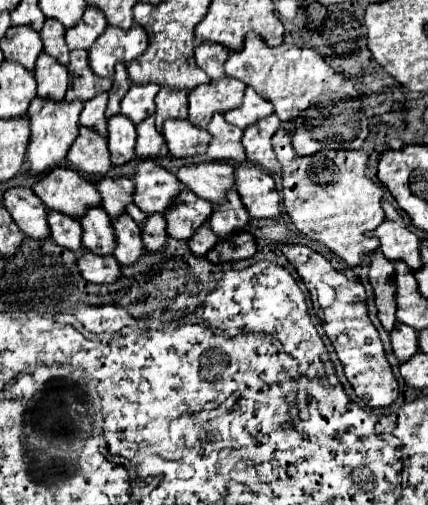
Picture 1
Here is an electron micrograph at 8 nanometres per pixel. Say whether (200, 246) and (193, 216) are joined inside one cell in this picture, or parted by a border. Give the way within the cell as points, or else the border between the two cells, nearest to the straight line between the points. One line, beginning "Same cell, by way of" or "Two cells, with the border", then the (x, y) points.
Two cells, with the border (188, 241), (190, 241), (190, 239), (196, 233), (198, 233), (199, 228), (201, 226), (204, 226), (206, 223), (208, 223)

